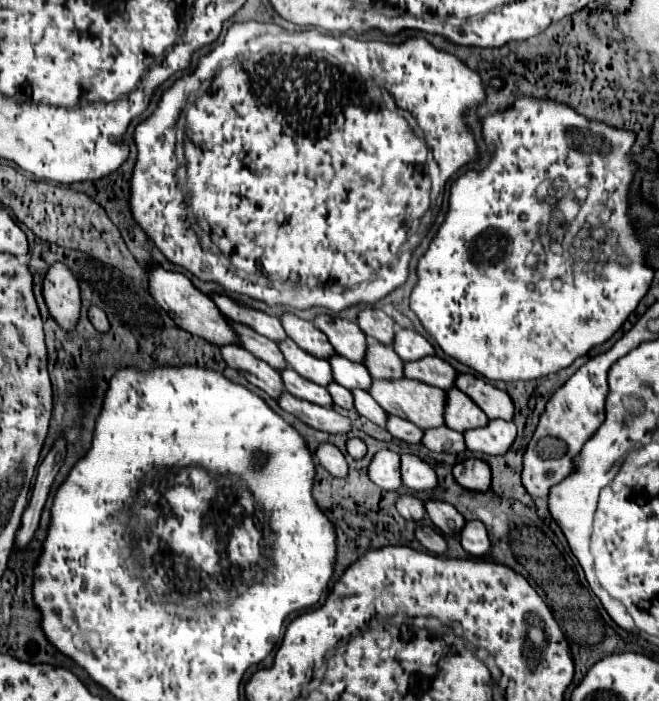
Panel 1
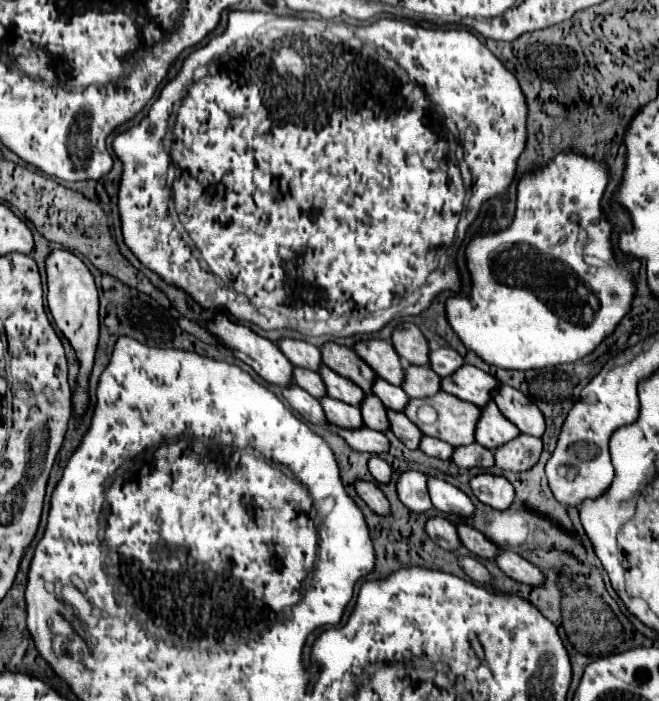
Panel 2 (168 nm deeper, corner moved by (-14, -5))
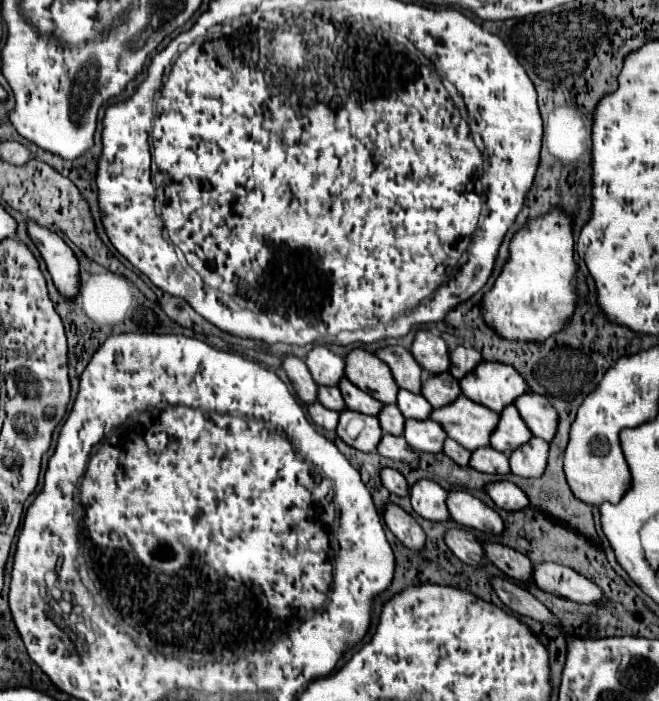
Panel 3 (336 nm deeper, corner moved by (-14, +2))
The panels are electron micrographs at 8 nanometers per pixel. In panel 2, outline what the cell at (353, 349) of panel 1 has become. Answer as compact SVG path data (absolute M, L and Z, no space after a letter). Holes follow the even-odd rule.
M384 340L360 342L356 344L356 352L364 362L368 362L376 370L380 378L394 386L402 386L406 366L390 342Z

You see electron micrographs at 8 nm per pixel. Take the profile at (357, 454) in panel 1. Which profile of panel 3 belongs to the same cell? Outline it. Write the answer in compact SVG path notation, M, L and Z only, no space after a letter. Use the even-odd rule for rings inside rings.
M382 467L380 469L380 479L382 479L382 485L390 491L390 493L396 493L396 495L408 495L408 485L406 485L406 479L400 471L392 469L392 467Z

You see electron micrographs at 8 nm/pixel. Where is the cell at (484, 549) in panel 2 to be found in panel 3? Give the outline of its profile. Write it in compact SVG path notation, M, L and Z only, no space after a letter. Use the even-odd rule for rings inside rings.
M482 543L486 557L508 577L518 581L530 581L532 563L526 555L502 545L502 543Z

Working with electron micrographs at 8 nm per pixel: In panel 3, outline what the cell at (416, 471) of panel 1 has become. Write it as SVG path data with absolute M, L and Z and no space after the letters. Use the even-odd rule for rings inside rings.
M448 491L446 505L450 517L460 525L488 533L500 533L504 529L500 515L466 491Z

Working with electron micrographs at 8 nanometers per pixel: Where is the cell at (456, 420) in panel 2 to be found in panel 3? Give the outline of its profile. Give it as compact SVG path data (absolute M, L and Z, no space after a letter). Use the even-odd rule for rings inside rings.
M464 395L456 397L456 401L446 407L432 409L430 413L432 421L440 421L440 425L444 425L450 439L470 451L488 445L498 417L500 415L492 413L492 409L484 409L484 405L476 405Z

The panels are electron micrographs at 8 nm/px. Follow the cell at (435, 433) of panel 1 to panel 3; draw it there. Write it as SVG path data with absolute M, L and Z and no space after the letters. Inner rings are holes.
M484 447L484 449L472 451L470 467L478 469L482 473L494 473L494 475L504 475L504 473L510 471L510 467L508 467L508 455L496 451L492 447Z

